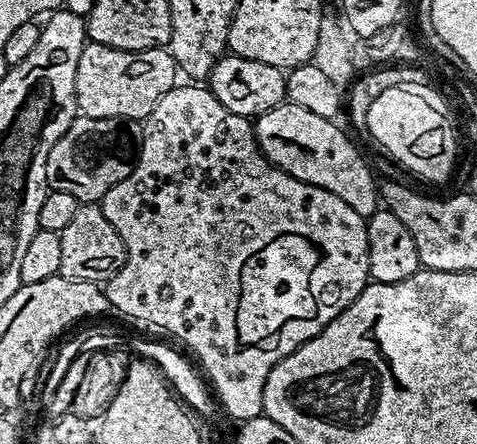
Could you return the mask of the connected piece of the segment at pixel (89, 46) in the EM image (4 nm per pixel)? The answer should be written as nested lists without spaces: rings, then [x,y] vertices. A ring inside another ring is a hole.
[[[89,41],[83,47],[83,55],[79,55],[79,67],[75,71],[75,95],[78,110],[86,117],[107,119],[118,117],[121,121],[140,121],[155,111],[155,103],[167,95],[178,84],[179,70],[173,54],[168,48],[148,49],[147,51],[123,51],[115,47],[107,47],[103,43]]]

